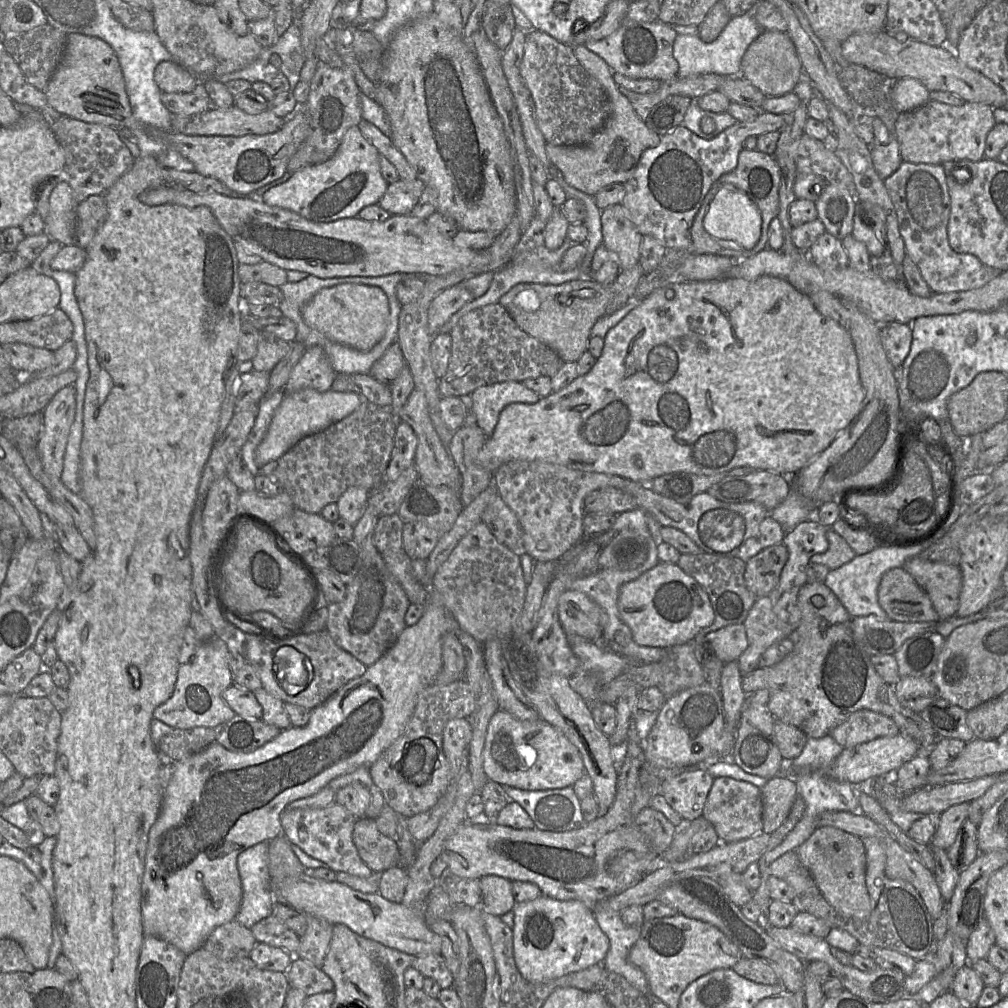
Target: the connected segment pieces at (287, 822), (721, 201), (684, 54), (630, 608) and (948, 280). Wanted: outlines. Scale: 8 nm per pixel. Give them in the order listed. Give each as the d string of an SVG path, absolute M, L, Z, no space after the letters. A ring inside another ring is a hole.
M337 803L324 808L285 808L281 814L283 834L292 844L301 848L312 858L320 860L336 873L346 872L361 878L368 878L374 873L363 862L353 842L353 829L356 821L357 818Z
M719 184L704 216L703 227L714 239L731 242L749 250L761 236L762 217L758 207L744 192L733 185Z
M754 2L753 6L742 16L733 17L718 38L710 43L705 43L699 37L699 26L672 25L678 33L673 47L673 55L679 64L678 76L690 77L703 74L740 76L745 52L750 44L765 31L755 18L758 4L759 2Z
M658 562L638 578L623 584L618 609L637 644L669 649L689 642L714 621L708 594L698 582L677 564Z
M902 161L899 168L883 182L897 215L899 232L905 244L906 254L917 265L923 279L933 293L950 293L978 289L1002 273L1001 270L982 263L972 254L960 254L951 248L947 232L950 214L950 195L946 172L941 164L915 164Z

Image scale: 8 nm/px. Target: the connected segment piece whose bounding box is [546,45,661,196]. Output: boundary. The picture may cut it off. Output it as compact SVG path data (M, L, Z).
M584 45L573 47L573 54L584 69L606 91L610 102L609 116L604 125L587 143L572 146L547 143L546 153L552 165L562 173L568 185L594 196L607 185L625 184L632 178L643 152L648 148L656 147L661 136L650 130L637 115L628 98L615 83L613 79L615 72L601 57L588 50Z

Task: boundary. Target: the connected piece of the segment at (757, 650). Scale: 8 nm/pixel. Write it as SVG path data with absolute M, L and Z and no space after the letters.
M769 596L757 598L743 625L748 645L737 659L742 676L758 667L759 658L767 648L788 637L773 612Z

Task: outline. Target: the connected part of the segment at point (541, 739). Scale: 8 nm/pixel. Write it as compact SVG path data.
M498 710L489 721L483 768L490 781L528 791L572 787L586 774L579 750L560 730L541 718L519 720L504 710Z

